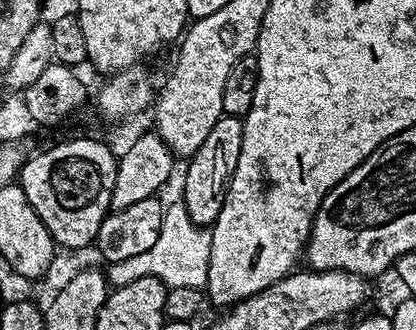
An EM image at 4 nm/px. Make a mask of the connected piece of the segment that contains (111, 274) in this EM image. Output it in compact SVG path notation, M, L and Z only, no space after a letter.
M182 201L164 207L161 216L159 237L154 244L128 260L112 262L106 269L106 281L110 287L119 288L131 284L143 276L158 278L168 289L175 287L207 286L207 274L210 266L212 233L206 228L194 224Z

